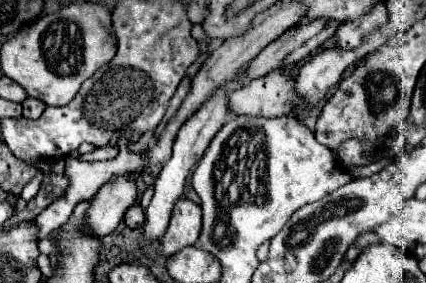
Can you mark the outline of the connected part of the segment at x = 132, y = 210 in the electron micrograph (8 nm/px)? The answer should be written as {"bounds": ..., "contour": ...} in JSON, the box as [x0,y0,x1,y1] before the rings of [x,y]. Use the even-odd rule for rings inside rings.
{"bounds":[124,206,144,228],"contour":[[[130,206],[126,216],[124,216],[124,222],[128,228],[138,228],[144,224],[144,212],[140,206]]]}

